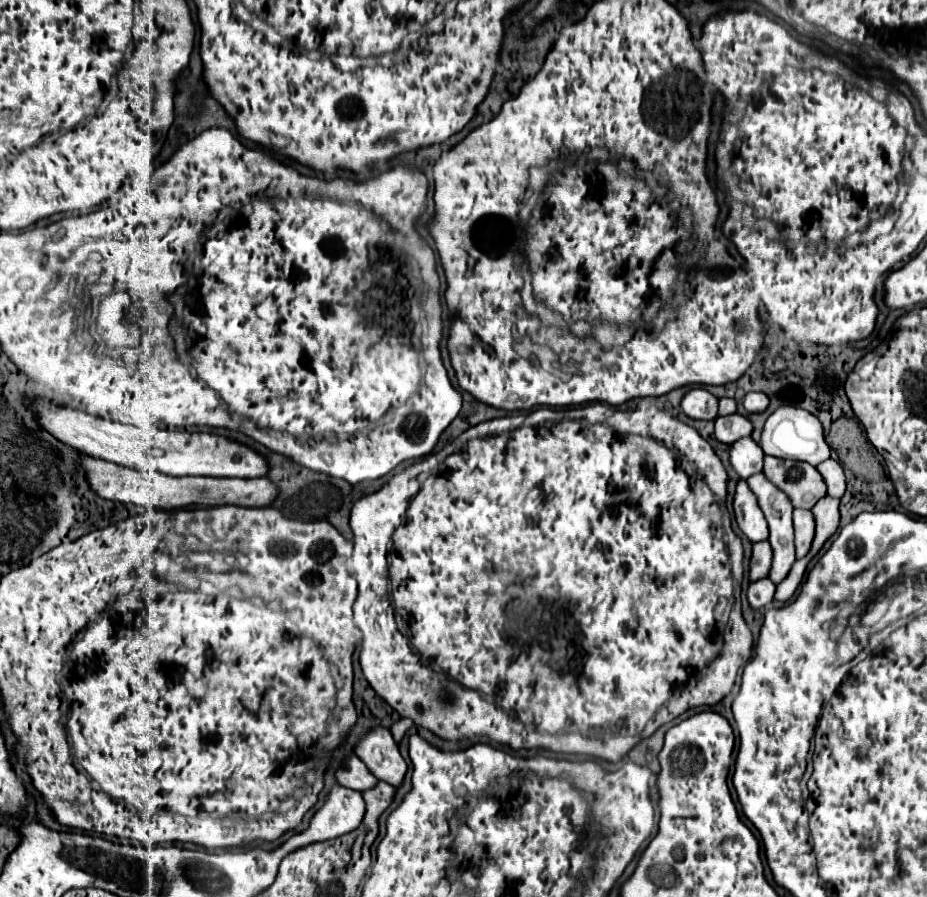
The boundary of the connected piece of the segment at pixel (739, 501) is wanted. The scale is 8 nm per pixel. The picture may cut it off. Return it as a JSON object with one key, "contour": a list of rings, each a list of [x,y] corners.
{"contour":[[[740,480],[736,488],[736,498],[734,498],[734,514],[740,530],[752,540],[768,540],[768,524],[764,518],[764,512],[758,506],[758,500],[754,492],[750,490],[746,480]]]}

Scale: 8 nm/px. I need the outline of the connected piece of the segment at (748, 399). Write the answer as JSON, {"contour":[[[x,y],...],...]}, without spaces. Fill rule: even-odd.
{"contour":[[[752,392],[752,394],[746,394],[744,396],[744,408],[748,412],[764,412],[768,408],[770,400],[766,394],[760,394],[760,392]]]}

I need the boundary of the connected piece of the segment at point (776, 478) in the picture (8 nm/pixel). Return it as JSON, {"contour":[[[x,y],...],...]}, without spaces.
{"contour":[[[774,456],[764,458],[764,474],[768,480],[772,480],[780,490],[784,490],[790,498],[794,508],[808,508],[826,496],[826,482],[820,476],[820,472],[806,464],[796,460],[782,460]]]}

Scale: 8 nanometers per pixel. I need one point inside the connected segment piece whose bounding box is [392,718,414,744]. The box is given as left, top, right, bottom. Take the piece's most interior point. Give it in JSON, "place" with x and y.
{"place":[402,726]}

